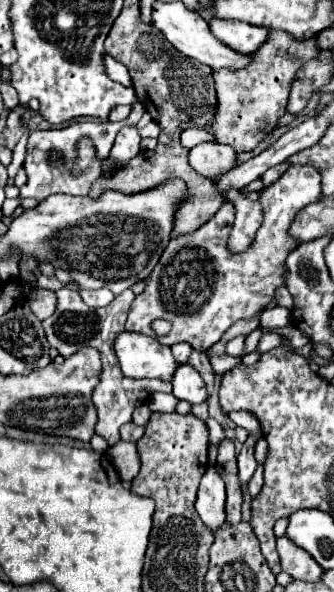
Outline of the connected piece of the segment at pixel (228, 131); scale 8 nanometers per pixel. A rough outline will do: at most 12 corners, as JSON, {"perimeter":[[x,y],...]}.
{"perimeter":[[280,29],[242,71],[214,73],[212,131],[252,151],[286,113],[316,39]]}

